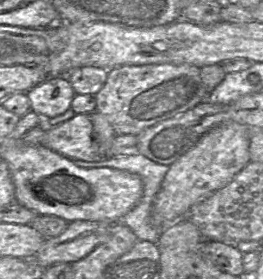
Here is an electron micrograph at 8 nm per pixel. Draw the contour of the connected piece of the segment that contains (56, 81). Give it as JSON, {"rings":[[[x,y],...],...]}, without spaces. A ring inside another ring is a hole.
{"rings":[[[50,76],[27,92],[30,110],[42,119],[64,114],[71,107],[76,93],[67,76]]]}

